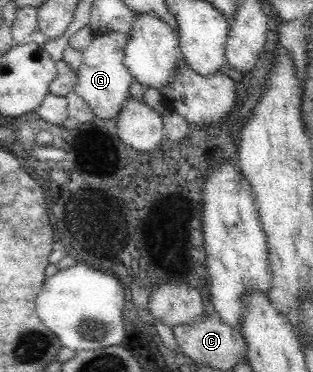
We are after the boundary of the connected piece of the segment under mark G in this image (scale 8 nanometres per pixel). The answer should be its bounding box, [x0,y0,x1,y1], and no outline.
[72,31,134,119]

